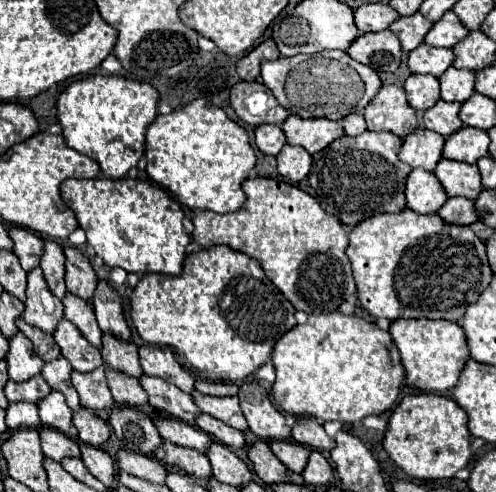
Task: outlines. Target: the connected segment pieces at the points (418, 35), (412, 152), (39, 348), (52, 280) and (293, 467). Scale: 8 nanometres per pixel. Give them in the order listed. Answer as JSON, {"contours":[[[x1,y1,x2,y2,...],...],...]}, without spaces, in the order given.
{"contours":[[[416,12,412,16,398,18,390,26,390,30,400,38,404,52,412,52,414,48,418,48,424,42,424,36,428,34,430,28,432,28,432,22,428,22,420,12]],[[416,130,410,134,402,148,400,148,400,160,410,164,412,168,424,168,424,170,434,170,438,160,442,158,442,148,444,148,444,136,432,132,432,130]],[[18,318,18,320,16,320,16,326,18,326,18,330,20,330,20,332,24,332,24,334,30,338,30,342,34,344,36,354,38,354,44,362,50,362,50,360,54,360,54,358,58,358,58,356,60,356,60,348,56,346,56,342,54,342,52,334,44,334,40,328,24,324,24,322,22,322,22,318]],[[44,240,44,254,40,258,40,268,44,270,44,280,52,294,64,298,66,284,64,284,64,252,56,242]],[[292,440,268,442,268,446,290,472,300,474,304,470,304,466,308,462,308,454,310,454,310,450,306,446,300,446,298,442,292,442]]]}

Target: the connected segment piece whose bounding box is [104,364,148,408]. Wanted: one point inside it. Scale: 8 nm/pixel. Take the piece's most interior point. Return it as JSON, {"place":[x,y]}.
{"place":[126,390]}

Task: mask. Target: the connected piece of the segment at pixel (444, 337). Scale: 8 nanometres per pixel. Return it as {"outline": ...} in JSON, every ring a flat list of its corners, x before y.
{"outline":[[398,318,390,326,390,334,400,350,408,384,424,392,446,392,456,386,458,376,470,358,470,350,466,346,466,334,460,324,448,320]]}

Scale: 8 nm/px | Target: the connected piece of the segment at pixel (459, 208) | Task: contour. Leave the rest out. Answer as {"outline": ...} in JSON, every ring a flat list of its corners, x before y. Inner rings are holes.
{"outline":[[448,198,448,202,438,210,438,214,440,218,444,218,444,222,456,226,470,226,478,222,476,206,470,198]]}

